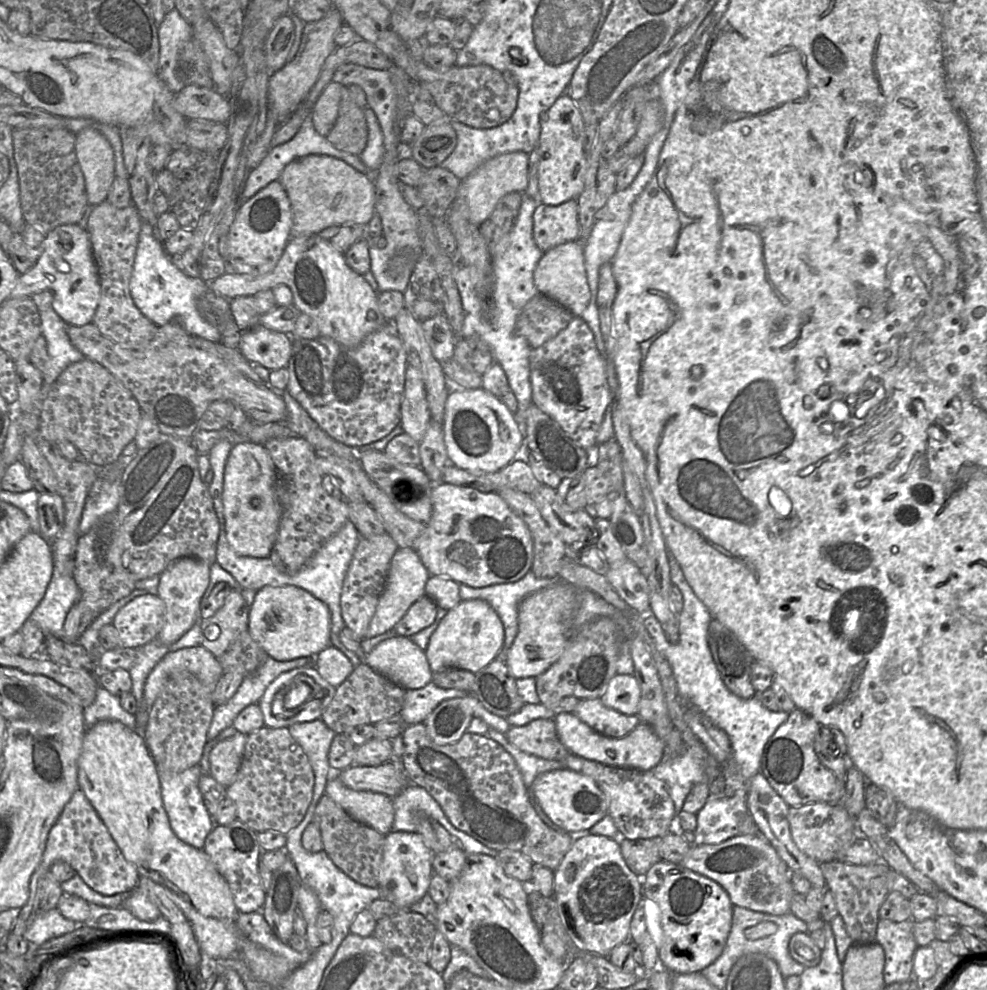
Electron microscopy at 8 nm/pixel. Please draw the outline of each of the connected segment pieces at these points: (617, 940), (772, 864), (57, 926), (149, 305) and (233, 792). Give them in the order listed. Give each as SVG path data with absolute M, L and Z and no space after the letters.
M589 834L574 840L554 871L553 897L575 951L608 958L615 946L627 940L636 943L641 952L648 947L638 928L644 905L642 880L629 869L614 839Z
M738 835L719 844L692 845L680 864L721 885L734 906L772 915L791 912L793 872L765 837Z
M55 908L36 913L23 937L32 946L37 946L50 939L70 933L79 926L81 926L81 924L65 918L60 911Z
M141 221L129 289L136 307L158 327L178 319L182 327L192 336L202 337L212 342L220 342L219 330L206 321L198 310L200 296L205 295L204 282L197 278L188 277L183 272L178 259L167 255L154 228L146 221Z
M262 728L247 735L244 754L234 782L227 787L227 797L236 804L237 819L257 833L275 831L288 834L303 820L313 796L314 772L302 747L288 728Z

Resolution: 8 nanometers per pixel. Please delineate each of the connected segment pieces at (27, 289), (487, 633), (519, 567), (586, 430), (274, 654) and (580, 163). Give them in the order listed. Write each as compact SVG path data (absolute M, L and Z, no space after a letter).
M62 224L45 235L44 249L36 264L25 274L18 275L11 290L10 298L30 297L40 291L52 293L52 307L68 324L84 325L91 323L100 299L100 283L97 266L92 253L89 234L78 224Z
M461 600L441 619L430 636L425 656L433 673L458 668L477 673L498 655L504 643L503 623L484 600Z
M439 482L432 484L431 501L431 518L413 547L430 575L485 587L518 581L531 570L531 532L497 492L485 493L473 487Z
M575 316L569 325L530 353L532 402L552 417L564 432L586 451L596 449L606 409L612 405L606 358L599 352L588 324Z
M267 585L256 592L250 605L248 632L264 652L277 661L315 657L330 645L331 614L324 602L302 588Z
M564 93L542 116L541 132L536 146L540 202L547 205L559 205L570 199L577 199L582 193L588 168L584 145L583 116L571 97Z

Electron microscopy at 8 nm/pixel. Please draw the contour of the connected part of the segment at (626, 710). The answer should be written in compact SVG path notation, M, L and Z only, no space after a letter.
M616 674L600 697L604 706L625 715L637 715L640 686L634 675Z

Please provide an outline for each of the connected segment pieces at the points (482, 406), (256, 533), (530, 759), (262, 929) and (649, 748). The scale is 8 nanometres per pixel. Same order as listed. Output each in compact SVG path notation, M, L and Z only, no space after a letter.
M482 387L451 389L445 404L443 437L448 462L469 472L497 472L520 454L523 436L514 414Z
M233 444L224 467L222 501L226 538L237 554L254 558L270 555L282 514L276 495L277 479L275 465L263 444Z
M506 738L504 745L501 745L514 759L519 768L524 785L527 789L529 800L534 810L537 812L541 820L550 828L558 832L565 832L545 814L539 804L533 791L533 783L535 779L542 773L565 769L566 766L561 761L545 760L537 756L525 753L513 746Z
M262 909L250 913L239 913L237 926L252 942L285 958L291 964L291 972L305 964L314 951L297 952L287 943L281 942L266 922Z
M558 713L554 717L556 733L564 747L574 755L601 764L652 770L663 759L664 742L647 724L640 722L629 734L622 738L611 738L593 730L581 721L574 713Z

